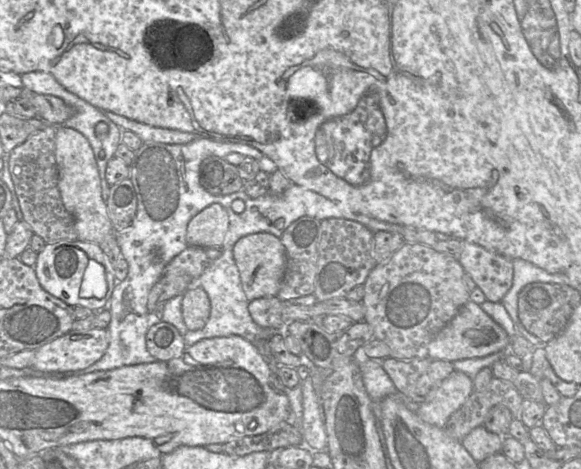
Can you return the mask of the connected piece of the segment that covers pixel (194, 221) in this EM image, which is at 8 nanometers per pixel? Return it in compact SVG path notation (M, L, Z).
M213 204L190 220L186 241L188 246L221 248L228 229L229 216L226 209L220 204Z

